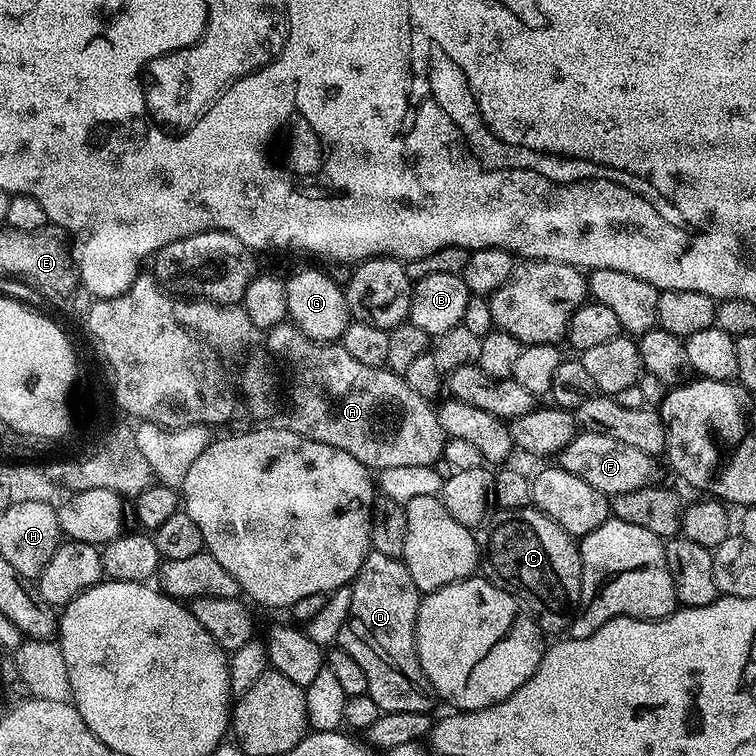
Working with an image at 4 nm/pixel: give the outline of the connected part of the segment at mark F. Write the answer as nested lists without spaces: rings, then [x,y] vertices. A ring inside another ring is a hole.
[[[581,431],[558,457],[559,467],[570,474],[578,474],[582,482],[590,482],[594,490],[609,498],[649,487],[655,481],[652,479],[656,476],[656,463],[653,457],[647,456],[642,450],[626,446],[626,442],[618,442],[618,438],[610,438],[604,432]]]

